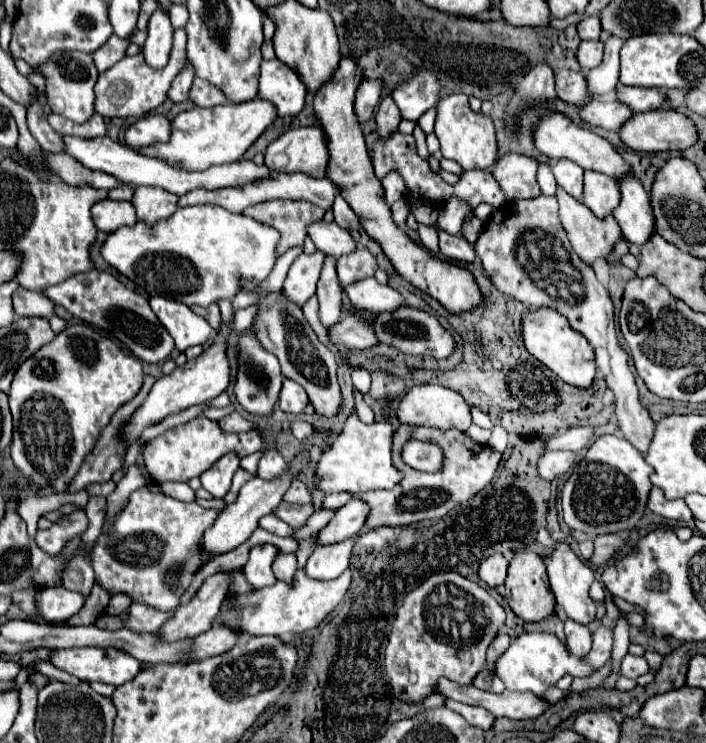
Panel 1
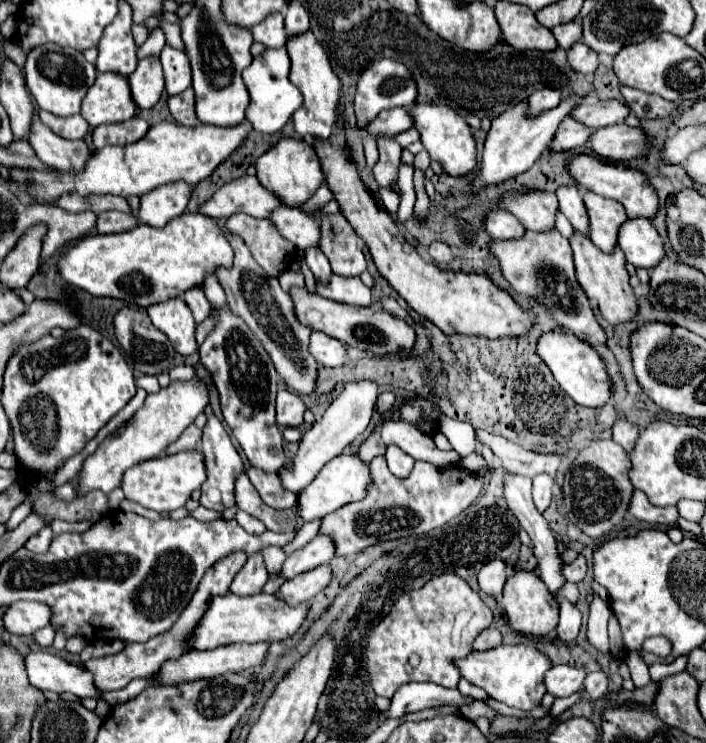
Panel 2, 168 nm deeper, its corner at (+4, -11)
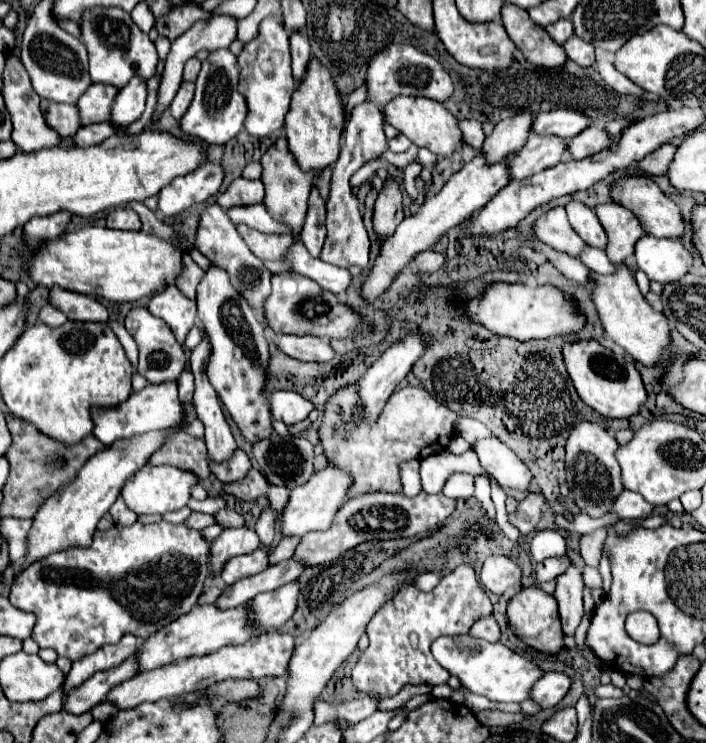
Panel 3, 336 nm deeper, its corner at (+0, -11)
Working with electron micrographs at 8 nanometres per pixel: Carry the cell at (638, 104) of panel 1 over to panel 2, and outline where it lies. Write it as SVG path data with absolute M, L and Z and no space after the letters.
M584 100L584 104L578 104L572 112L570 118L588 126L588 128L604 128L608 124L624 122L624 118L630 114L628 106L618 102L618 100Z

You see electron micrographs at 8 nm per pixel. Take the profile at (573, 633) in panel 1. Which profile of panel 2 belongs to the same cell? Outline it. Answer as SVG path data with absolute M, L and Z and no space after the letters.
M562 600L560 602L560 622L556 626L556 632L558 632L558 638L562 642L572 642L576 636L578 636L578 630L580 630L580 622L582 622L582 614L580 610L576 608L576 604L568 602L568 600Z

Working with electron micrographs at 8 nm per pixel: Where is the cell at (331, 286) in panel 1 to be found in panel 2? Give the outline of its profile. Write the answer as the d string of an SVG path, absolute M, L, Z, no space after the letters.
M310 246L310 248L306 250L306 262L308 262L314 278L318 278L318 280L328 280L328 276L332 274L332 270L328 268L328 260L326 260L326 256L320 252L318 246Z

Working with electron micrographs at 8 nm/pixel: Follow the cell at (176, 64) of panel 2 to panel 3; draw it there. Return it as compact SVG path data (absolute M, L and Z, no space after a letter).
M196 58L188 60L188 62L184 64L184 74L182 74L184 82L194 82L196 76L198 76L198 72L200 72L200 60L196 60Z

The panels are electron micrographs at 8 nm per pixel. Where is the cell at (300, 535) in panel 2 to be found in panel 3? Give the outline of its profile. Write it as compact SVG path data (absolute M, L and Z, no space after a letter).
M300 536L282 538L282 542L270 552L270 564L278 564L280 560L286 560L286 558L294 556L294 550L296 550L298 542L300 542Z

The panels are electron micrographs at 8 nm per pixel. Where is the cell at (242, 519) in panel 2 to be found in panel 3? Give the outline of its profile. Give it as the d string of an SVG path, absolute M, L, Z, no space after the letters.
M230 508L220 510L214 518L216 518L216 522L222 524L224 528L240 528L240 526L246 526L244 516L238 514L238 512L234 512L234 510L230 510Z

